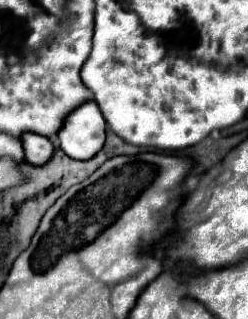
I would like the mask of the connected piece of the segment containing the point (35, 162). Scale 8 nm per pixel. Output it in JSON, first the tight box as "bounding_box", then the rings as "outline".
{"bounding_box":[22,134,54,166],"outline":[[[24,134],[22,146],[24,146],[26,162],[30,162],[32,166],[42,166],[44,162],[48,162],[54,150],[54,144],[48,138],[36,136],[36,134]]]}

